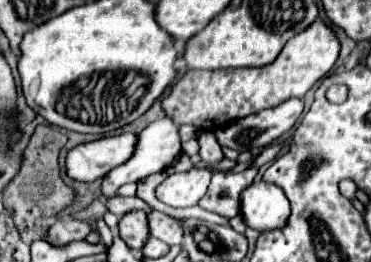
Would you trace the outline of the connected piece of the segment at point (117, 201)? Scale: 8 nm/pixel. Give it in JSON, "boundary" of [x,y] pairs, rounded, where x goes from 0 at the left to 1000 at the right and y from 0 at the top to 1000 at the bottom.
{"boundary":[[[307,744],[307,752],[296,752],[296,760],[286,760],[286,798],[296,805],[296,813],[307,813],[307,821],[318,821],[318,828],[329,828],[334,813],[345,813],[350,798],[383,798],[383,805],[394,805],[394,813],[404,813],[404,790],[388,775],[388,767],[377,767],[372,752],[329,752],[329,744]]]}

